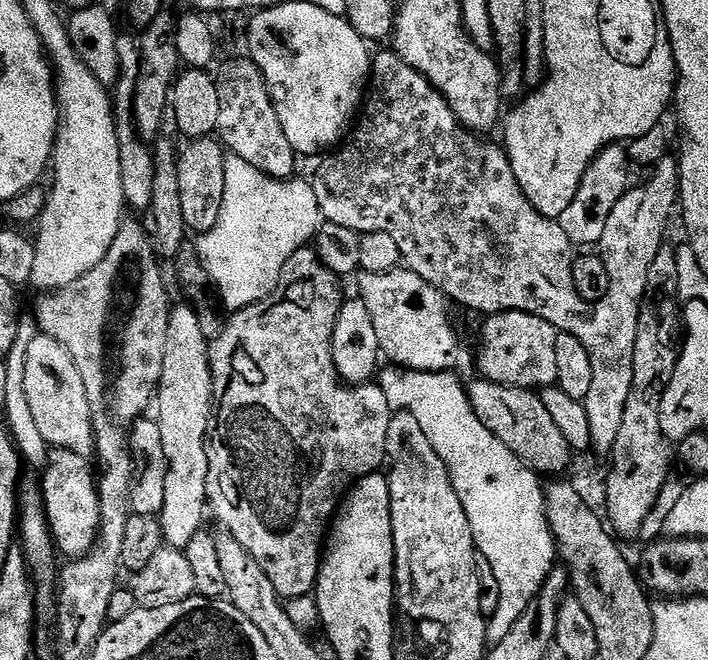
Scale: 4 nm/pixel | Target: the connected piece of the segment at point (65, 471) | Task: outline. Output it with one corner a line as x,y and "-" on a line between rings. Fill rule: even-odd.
53,447
48,453
48,466
42,472
45,514
55,546
68,555
69,561
93,551
100,531
100,489
98,476
92,473
90,460
71,450

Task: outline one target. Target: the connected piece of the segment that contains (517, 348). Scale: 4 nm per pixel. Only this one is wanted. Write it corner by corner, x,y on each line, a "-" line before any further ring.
497,312
489,315
480,332
481,377
496,381
497,384
511,384
514,388
543,390
553,387
558,378
558,333
556,327
540,316
525,312

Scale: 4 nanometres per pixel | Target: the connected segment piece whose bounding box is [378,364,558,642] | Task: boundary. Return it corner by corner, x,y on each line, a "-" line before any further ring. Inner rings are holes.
390,364
381,369
378,386
386,395
386,402
393,411
410,412
418,422
427,427
430,446
434,446
434,450
444,459
454,490
466,510
474,542
486,558
486,562
490,562
494,578
498,582
500,597
495,608
491,609
488,622
489,641
495,642
510,634
514,622
522,618
526,606
530,606
530,602
544,585
544,579
552,571
554,561
557,559
558,545
548,525
546,488
543,483
540,485
541,477
527,468
509,450
506,442
498,442
498,438
494,438
494,434
490,434
490,430
482,426
478,414
474,414
474,406
470,402
465,385
459,384
456,375
455,371
418,371
-
420,384
450,384
448,400
434,401
432,409
427,412
426,409
420,408

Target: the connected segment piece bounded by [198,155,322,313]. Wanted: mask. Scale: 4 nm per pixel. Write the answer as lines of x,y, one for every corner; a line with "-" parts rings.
229,155
226,159
226,194
222,214
208,232
199,237
202,263
209,271
218,300
229,313
241,312
246,306
264,300
280,284
280,275
299,248
305,247
322,227
318,198
307,179
276,180
260,172
250,162

